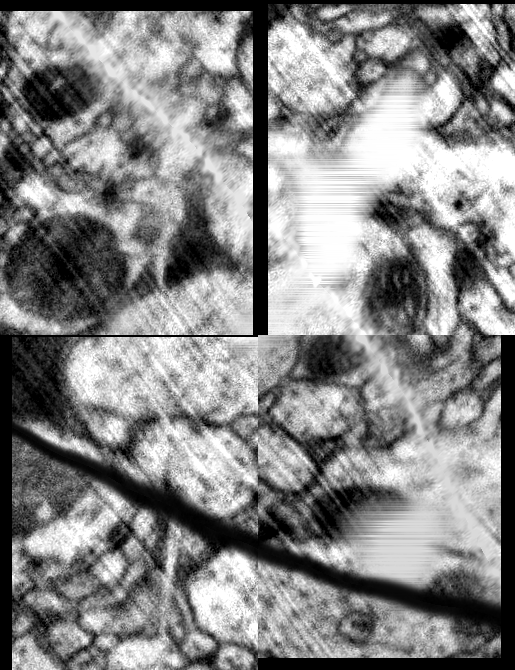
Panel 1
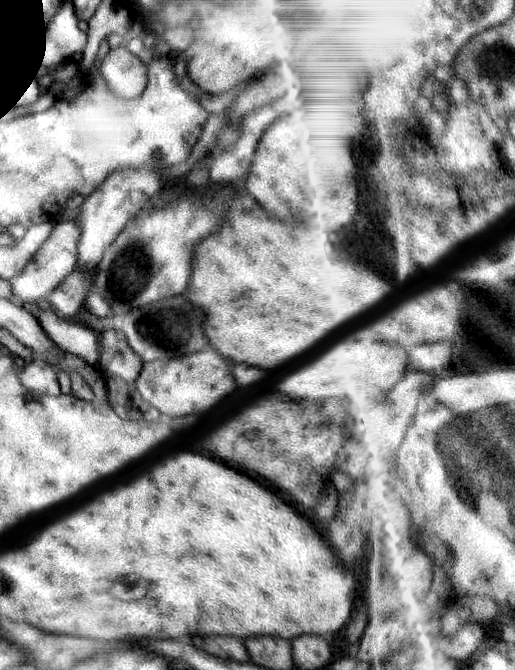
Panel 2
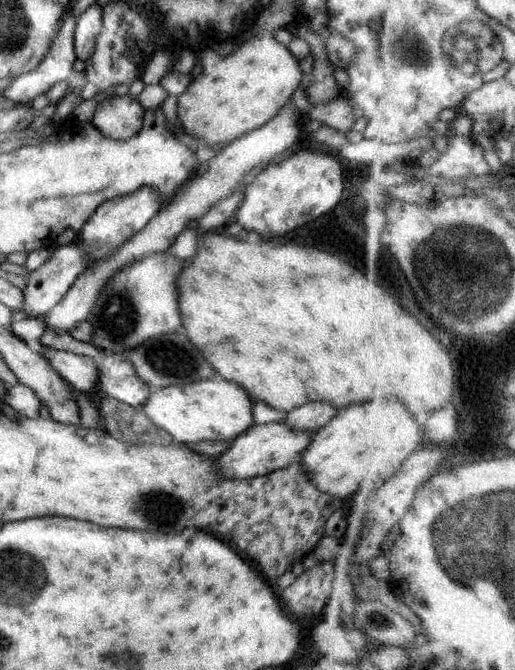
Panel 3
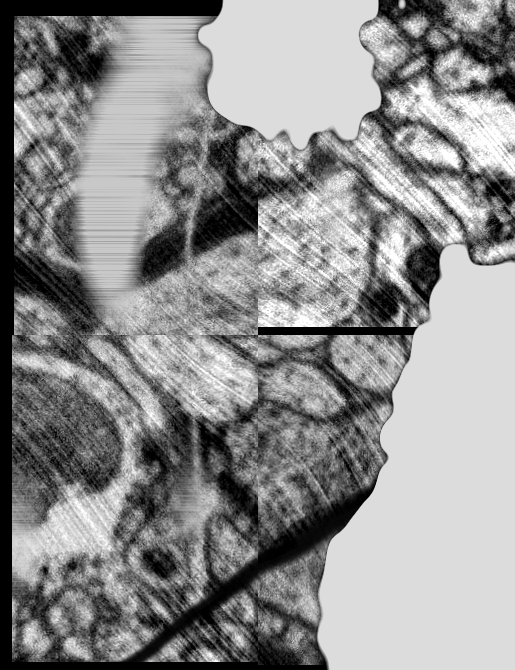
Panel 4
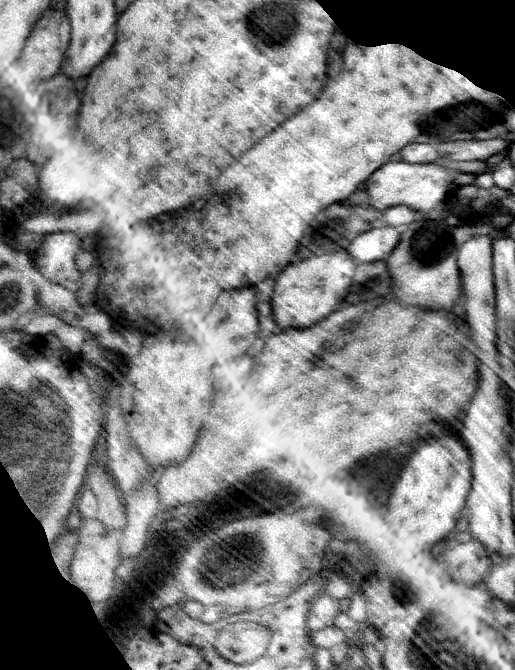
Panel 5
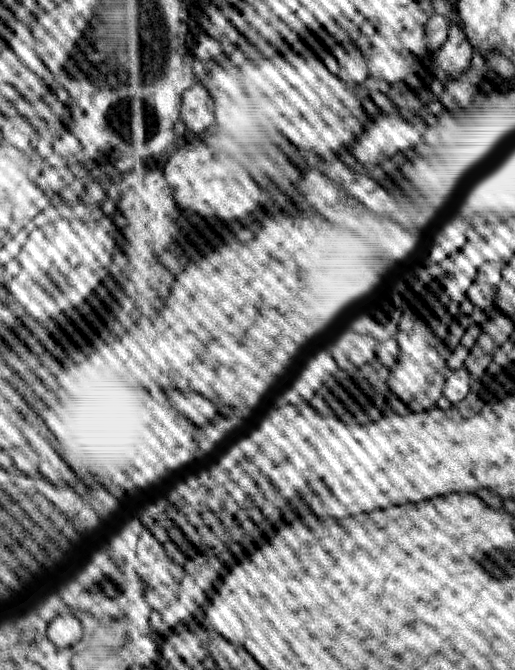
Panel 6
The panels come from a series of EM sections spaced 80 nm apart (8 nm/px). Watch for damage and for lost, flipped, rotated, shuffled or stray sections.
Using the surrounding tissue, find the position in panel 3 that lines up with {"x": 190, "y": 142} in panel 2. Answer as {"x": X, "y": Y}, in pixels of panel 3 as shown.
{"x": 184, "y": 184}

